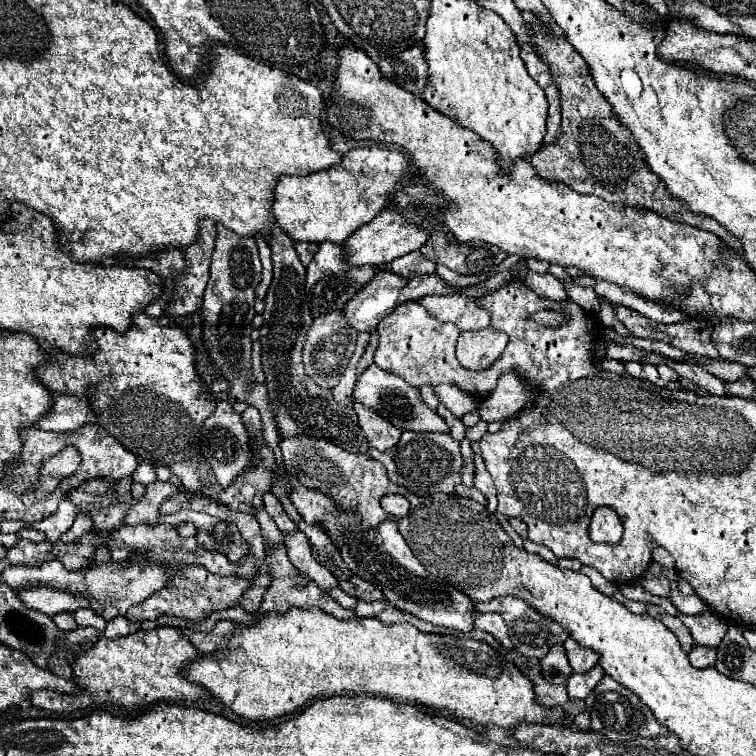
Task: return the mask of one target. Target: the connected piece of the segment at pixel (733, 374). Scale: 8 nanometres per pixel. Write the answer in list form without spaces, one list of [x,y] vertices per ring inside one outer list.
[[[700,359],[700,363],[708,369],[708,373],[712,373],[714,377],[718,377],[722,381],[736,381],[746,375],[746,367],[742,367],[738,363],[720,361],[720,359]]]

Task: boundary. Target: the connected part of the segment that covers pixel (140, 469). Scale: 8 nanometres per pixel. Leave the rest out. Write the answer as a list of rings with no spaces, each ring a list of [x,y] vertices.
[[[140,463],[140,465],[136,467],[136,473],[132,475],[132,479],[138,481],[138,483],[144,483],[144,485],[152,483],[152,481],[156,479],[156,477],[154,477],[154,467],[152,467],[150,463]]]

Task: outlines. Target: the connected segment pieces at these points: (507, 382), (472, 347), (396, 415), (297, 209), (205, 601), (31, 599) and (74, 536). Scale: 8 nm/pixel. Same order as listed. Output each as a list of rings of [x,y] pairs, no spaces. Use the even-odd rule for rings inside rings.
[[[504,373],[498,379],[498,387],[490,393],[490,397],[480,401],[478,413],[482,421],[502,421],[506,417],[516,415],[522,407],[534,403],[534,391],[520,379],[516,373]]]
[[[486,327],[478,333],[460,333],[456,343],[458,361],[470,371],[484,371],[504,351],[508,337],[506,333]]]
[[[370,367],[358,377],[352,399],[354,399],[354,403],[362,403],[364,407],[380,413],[382,417],[386,417],[392,425],[396,425],[402,431],[448,433],[448,425],[444,423],[444,419],[436,411],[432,411],[424,405],[424,401],[420,399],[418,389],[410,387],[406,381],[402,381],[400,377],[396,377],[392,373],[382,371],[380,367]]]
[[[386,147],[350,149],[338,165],[332,165],[310,175],[282,175],[274,187],[272,215],[278,227],[292,241],[322,243],[332,241],[342,245],[358,227],[372,221],[386,205],[394,187],[410,179],[408,161],[400,151]]]
[[[180,565],[178,573],[170,581],[170,585],[166,585],[160,593],[154,593],[152,597],[148,597],[144,603],[130,607],[126,613],[126,619],[130,619],[130,621],[144,621],[144,619],[156,621],[160,615],[176,615],[176,617],[184,617],[190,621],[200,621],[200,619],[206,619],[214,611],[238,607],[242,593],[248,589],[248,585],[250,585],[248,579],[212,575],[202,565]]]
[[[26,587],[22,589],[22,593],[18,593],[18,597],[30,609],[42,611],[44,615],[50,615],[50,617],[62,611],[74,613],[80,607],[90,607],[88,601],[80,597],[78,593],[64,593],[64,591],[56,591],[50,587]]]
[[[78,513],[78,517],[76,517],[76,521],[74,521],[74,525],[60,537],[64,543],[70,543],[70,541],[78,541],[84,533],[88,533],[88,531],[92,531],[94,529],[94,523],[92,523],[92,519],[90,519],[90,515],[88,513]]]

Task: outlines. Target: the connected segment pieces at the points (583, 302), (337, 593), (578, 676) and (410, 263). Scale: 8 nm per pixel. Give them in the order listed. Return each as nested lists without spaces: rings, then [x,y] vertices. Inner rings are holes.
[[[562,279],[562,283],[564,283],[568,297],[574,303],[578,303],[584,311],[596,313],[596,309],[600,309],[600,299],[598,299],[598,295],[594,293],[592,287],[582,287],[582,285],[576,285],[574,281],[564,281],[564,279]]]
[[[338,585],[338,587],[334,587],[334,589],[330,589],[330,591],[328,591],[328,595],[330,595],[330,597],[334,597],[334,599],[336,599],[342,607],[346,607],[346,609],[354,609],[354,605],[356,605],[356,597],[352,597],[352,595],[344,593],[340,585]]]
[[[600,665],[592,667],[588,673],[572,673],[566,681],[570,699],[586,699],[602,677],[604,677],[604,671],[600,669]]]
[[[419,250],[397,258],[390,267],[402,277],[430,275],[436,271],[436,264],[425,259]]]

